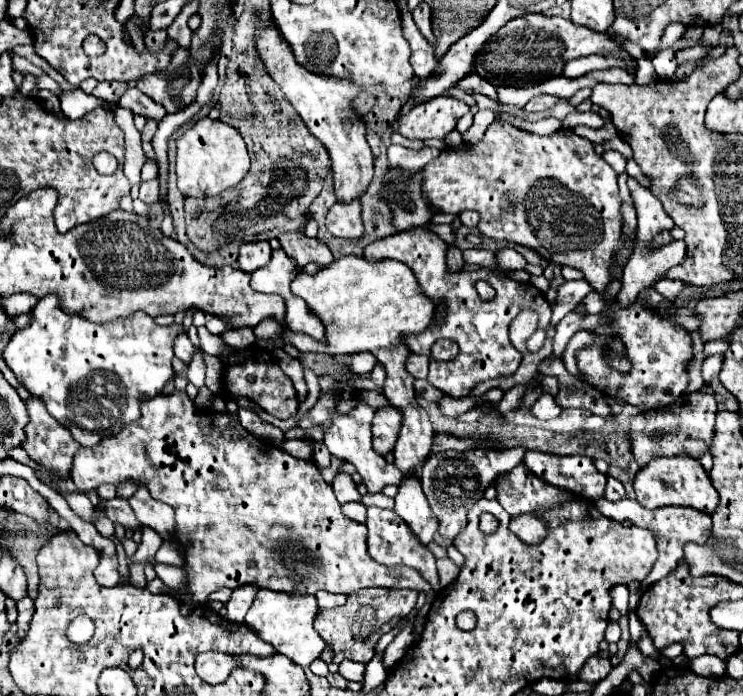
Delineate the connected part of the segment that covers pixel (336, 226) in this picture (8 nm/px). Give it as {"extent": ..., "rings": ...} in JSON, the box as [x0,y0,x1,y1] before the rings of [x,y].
{"extent":[327,203,363,239],"rings":[[[335,203],[327,213],[327,229],[335,237],[343,239],[361,239],[363,221],[361,221],[361,203]]]}

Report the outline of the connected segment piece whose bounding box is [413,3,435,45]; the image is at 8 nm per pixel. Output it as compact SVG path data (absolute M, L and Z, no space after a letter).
M421 3L413 11L413 19L415 19L421 35L429 41L429 45L435 45L435 35L433 35L433 29L431 29L431 9L427 9L427 5Z

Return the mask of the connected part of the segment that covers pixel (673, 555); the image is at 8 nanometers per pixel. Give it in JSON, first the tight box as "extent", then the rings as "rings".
{"extent":[595,499,711,591],"rings":[[[599,499],[595,501],[595,507],[599,509],[599,513],[603,513],[605,517],[611,517],[613,521],[631,521],[637,527],[645,527],[649,529],[655,539],[657,539],[657,549],[659,549],[659,559],[653,565],[651,573],[641,582],[640,590],[644,591],[649,586],[660,581],[663,577],[667,577],[683,559],[683,545],[685,543],[697,543],[703,545],[709,535],[711,535],[711,517],[703,511],[695,511],[691,507],[659,507],[659,509],[645,509],[641,507],[635,499],[621,499],[621,501],[607,501],[607,499]]]}

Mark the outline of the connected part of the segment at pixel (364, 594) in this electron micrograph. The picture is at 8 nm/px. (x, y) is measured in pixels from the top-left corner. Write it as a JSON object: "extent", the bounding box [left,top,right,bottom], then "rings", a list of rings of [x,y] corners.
{"extent":[315,589,417,663],"rings":[[[361,589],[347,597],[347,603],[337,609],[323,609],[315,617],[315,629],[333,649],[333,663],[343,659],[369,663],[375,655],[375,645],[383,633],[391,631],[403,617],[407,617],[417,603],[417,593],[411,589]]]}

